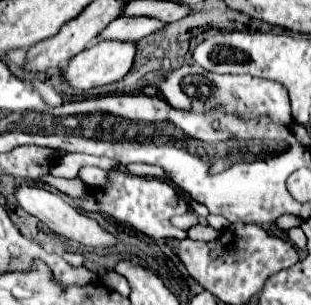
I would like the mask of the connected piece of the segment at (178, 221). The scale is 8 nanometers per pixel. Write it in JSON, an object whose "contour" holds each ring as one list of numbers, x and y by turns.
{"contour":[[189,210,189,212,183,214,183,216,173,216,173,226,181,228,181,230,189,230,189,228,195,226,197,222,199,222,199,218,197,218,197,214,195,214,193,210]]}

